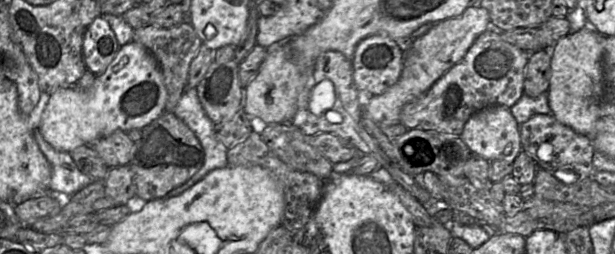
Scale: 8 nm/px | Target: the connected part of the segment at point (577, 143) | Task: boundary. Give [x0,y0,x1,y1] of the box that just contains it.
[519,114,594,179]

